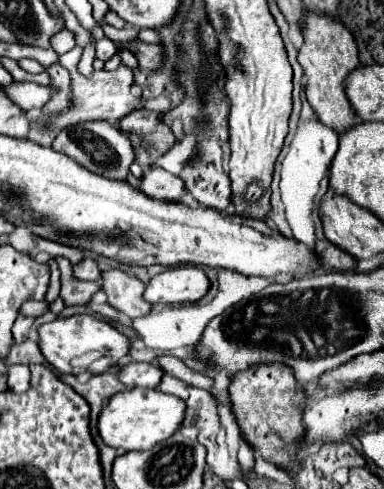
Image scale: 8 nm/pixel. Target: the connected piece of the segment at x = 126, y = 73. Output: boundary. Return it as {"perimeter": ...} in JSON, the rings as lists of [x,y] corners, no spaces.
{"perimeter":[[[75,46],[71,51],[60,56],[60,64],[66,69],[70,69],[70,107],[68,111],[56,113],[56,115],[44,115],[44,119],[40,123],[36,123],[38,127],[48,127],[52,131],[60,131],[72,123],[78,121],[88,121],[88,119],[106,119],[108,123],[116,123],[120,117],[128,115],[130,111],[134,111],[136,107],[140,107],[140,97],[136,97],[132,93],[132,71],[128,67],[118,67],[116,71],[94,71],[90,77],[84,77],[78,73],[77,65],[80,61],[83,48]]]}

